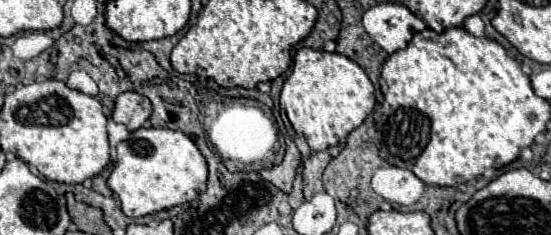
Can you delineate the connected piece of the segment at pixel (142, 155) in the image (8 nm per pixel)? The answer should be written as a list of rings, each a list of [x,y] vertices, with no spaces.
[[[138,128],[128,140],[116,146],[116,152],[116,164],[106,184],[120,200],[122,212],[130,218],[142,218],[146,214],[190,202],[206,190],[206,160],[192,138],[180,130]]]

